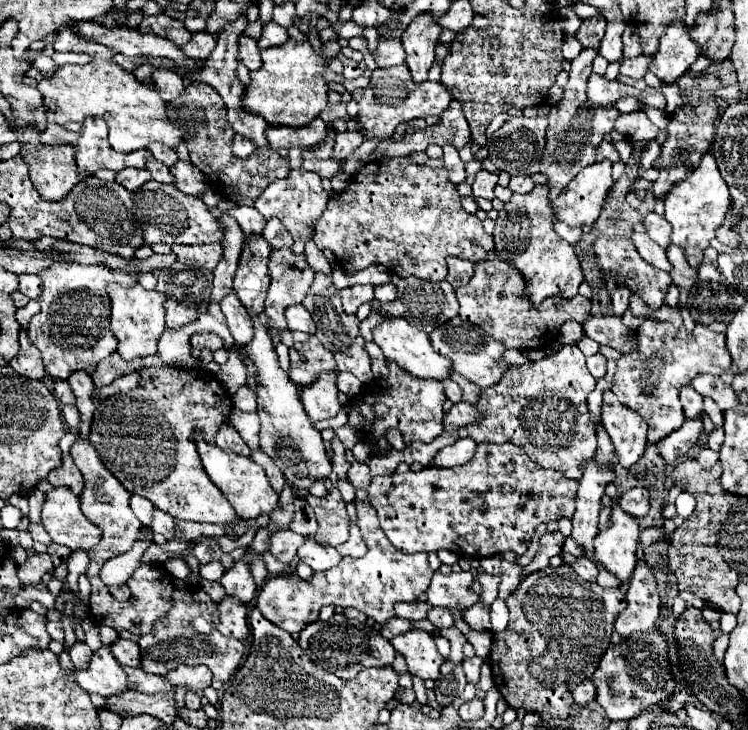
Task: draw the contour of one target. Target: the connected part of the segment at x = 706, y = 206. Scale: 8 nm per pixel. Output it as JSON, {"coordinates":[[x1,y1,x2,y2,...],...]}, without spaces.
{"coordinates":[[706,153,700,161,700,165,680,183,676,183,664,197,666,209,664,209,664,217,666,221,672,225,672,243,682,247,686,253,686,261,690,263,690,267,698,269,698,265,702,263,702,251,710,245,710,239,714,239,716,229,724,225,726,219,726,211,730,207,730,193,728,193,728,185,722,179,716,161,710,153]]}

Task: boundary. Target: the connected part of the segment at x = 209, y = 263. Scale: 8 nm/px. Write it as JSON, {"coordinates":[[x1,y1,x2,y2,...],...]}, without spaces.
{"coordinates":[[172,245,172,253,176,253,178,261,194,267,194,269,208,269,214,271,218,261,222,259,222,245]]}

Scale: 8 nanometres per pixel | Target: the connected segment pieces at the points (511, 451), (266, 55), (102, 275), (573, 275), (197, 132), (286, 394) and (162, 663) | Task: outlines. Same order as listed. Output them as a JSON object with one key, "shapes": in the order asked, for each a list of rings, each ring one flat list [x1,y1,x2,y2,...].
{"shapes":[[[512,443,504,445,478,445,474,459,460,467,424,467,422,471,392,473,384,477,374,477,368,485,368,499,378,511,380,527,390,539,390,543,402,553,416,551,440,551,448,549,452,553,462,553,466,559,484,559,496,553,512,551,516,555,526,553,534,529,540,523,558,521,562,517,572,519,574,515,574,489,578,483,564,477,558,469,544,469,532,461,522,447]],[[288,39,284,45,262,51,262,67,252,73,252,83,244,91,244,105,262,115,270,125,304,127,328,103,328,85,322,77,326,61,312,49,308,41]],[[58,261,44,269,40,277,44,281,44,291,38,297,42,309,30,319,30,343,40,349,50,377,68,379,74,371,86,371,92,375,98,361,114,353,118,345,110,331,110,299,104,289,108,283,134,285,138,279,110,273,110,269,98,269,98,265,80,265,72,261]],[[536,185,526,195,512,195,512,199,500,211,492,235,498,257,522,275,526,285,524,297,530,299,532,307,538,307,544,299,558,293,560,297,570,299,578,295,578,287,584,281,574,249,552,231,552,217,554,215,548,201,548,185]],[[190,83,186,85,182,97,168,103,168,117,180,129,188,133,188,153,192,165,196,165,202,173,206,173,208,185,214,187,222,197,234,201,236,205,254,205,256,197,276,179,282,179,290,171,290,163,286,157,272,149,256,149,250,157,238,159,232,153,234,129,226,119,226,107,218,91,206,83]],[[254,319,254,341,246,345,248,357,258,367,258,415,260,415,260,449,274,459,274,463,282,469,288,483,298,489,308,489,318,479,328,479,332,473,332,463,326,455,324,441,320,431,312,427,312,421,306,417,302,403,298,399,298,387,288,379,288,375,278,365,278,355,272,345,272,337,264,325]],[[202,587,174,589,172,603,168,615,156,621,158,635,148,633,138,641,142,651,142,669,146,673,166,675,178,665,206,665,212,671,212,683,216,683,216,689,220,691,238,669,244,655,244,643,218,633,218,605]]]}

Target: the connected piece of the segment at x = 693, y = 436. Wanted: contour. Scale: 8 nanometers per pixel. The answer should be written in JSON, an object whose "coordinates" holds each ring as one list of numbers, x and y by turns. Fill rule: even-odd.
{"coordinates":[[702,415,696,419,686,419,680,429,676,429,674,433,670,433,658,443,658,449,664,461,674,463,676,459,682,459,700,441,702,431,704,431]]}

